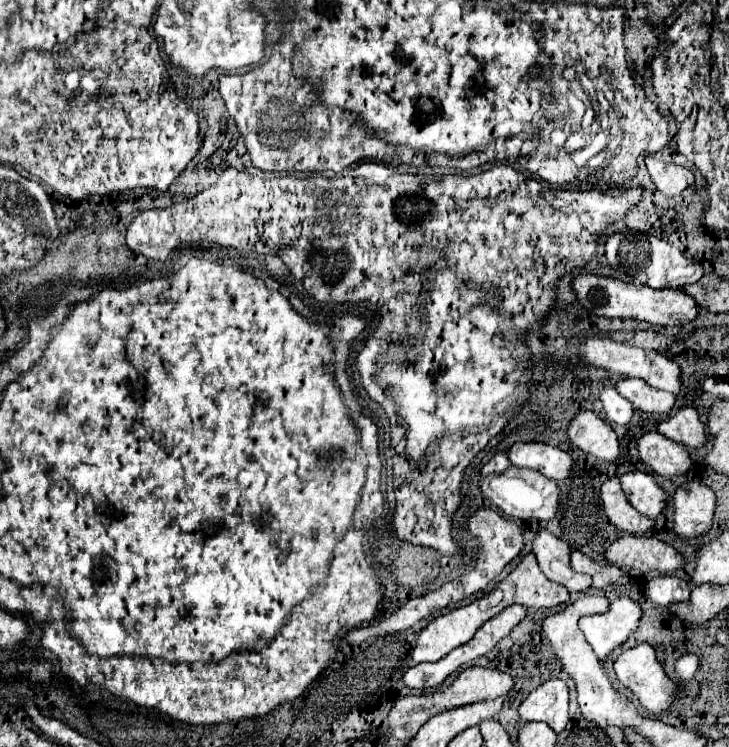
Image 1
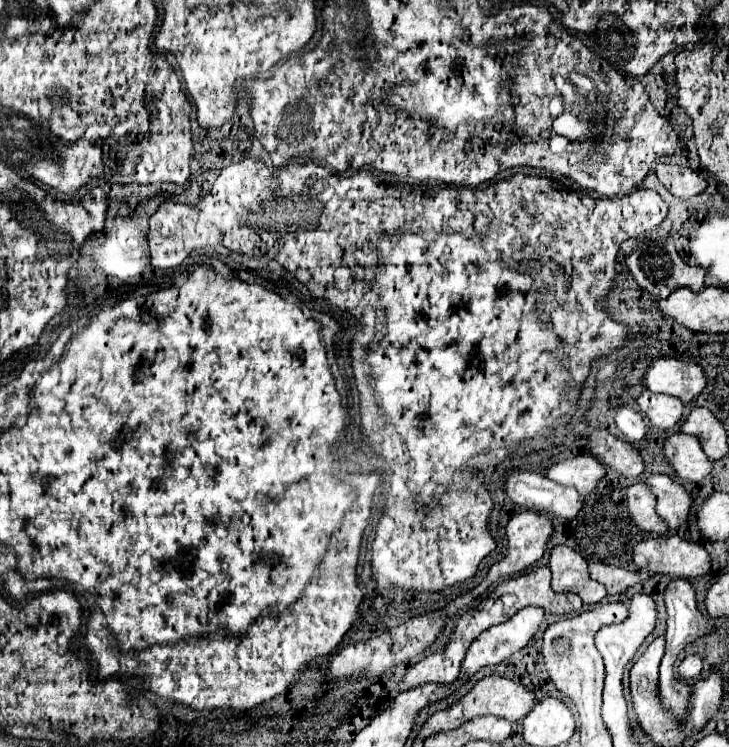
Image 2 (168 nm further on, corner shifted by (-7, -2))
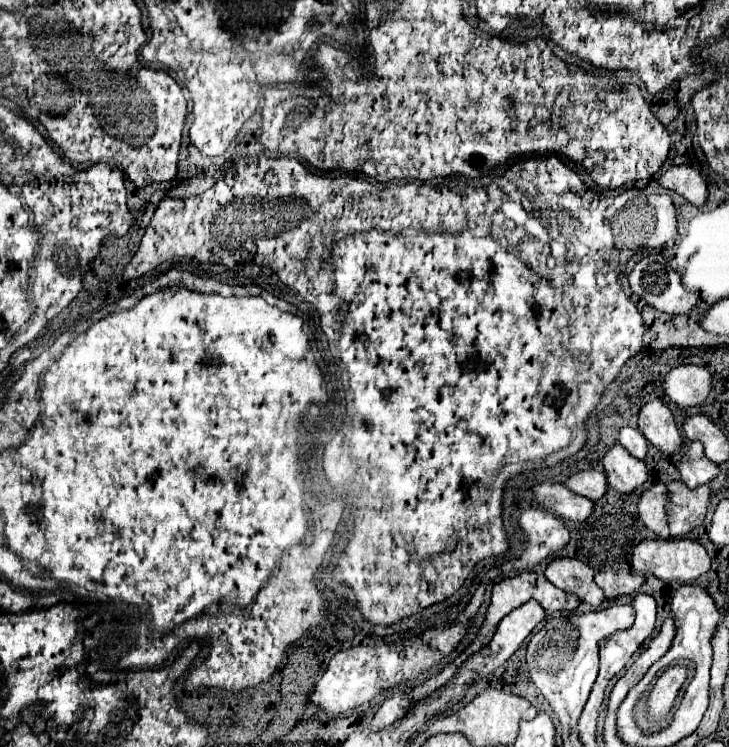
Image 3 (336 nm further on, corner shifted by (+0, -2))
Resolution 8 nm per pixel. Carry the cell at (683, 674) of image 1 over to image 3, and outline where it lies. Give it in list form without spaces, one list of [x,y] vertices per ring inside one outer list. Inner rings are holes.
[[[670,666],[656,680],[656,684],[648,696],[648,712],[654,722],[660,722],[670,712],[670,708],[678,696],[678,690],[682,688],[686,678],[688,678],[686,666]]]

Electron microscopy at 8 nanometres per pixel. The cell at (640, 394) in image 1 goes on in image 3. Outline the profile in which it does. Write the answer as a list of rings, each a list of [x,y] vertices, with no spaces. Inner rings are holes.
[[[650,400],[640,406],[638,428],[648,438],[648,442],[660,448],[664,454],[672,454],[682,446],[674,416],[662,400]]]

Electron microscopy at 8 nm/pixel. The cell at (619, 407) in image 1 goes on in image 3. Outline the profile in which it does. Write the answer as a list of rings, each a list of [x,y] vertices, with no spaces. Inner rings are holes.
[[[622,426],[620,428],[620,438],[618,442],[634,456],[634,458],[644,458],[646,450],[648,450],[648,440],[642,436],[642,432],[638,428],[632,426]]]

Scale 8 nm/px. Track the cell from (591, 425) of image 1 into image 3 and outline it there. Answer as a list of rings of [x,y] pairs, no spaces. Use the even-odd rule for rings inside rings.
[[[614,444],[604,452],[602,464],[608,484],[622,494],[634,492],[648,480],[646,464],[638,458],[632,458],[632,454],[628,454],[628,450],[624,450],[620,444]]]

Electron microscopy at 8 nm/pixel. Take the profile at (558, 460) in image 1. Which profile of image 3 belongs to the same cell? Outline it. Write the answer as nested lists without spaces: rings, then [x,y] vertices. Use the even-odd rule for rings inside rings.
[[[580,470],[566,478],[564,486],[584,498],[598,500],[606,494],[606,474],[598,470]]]

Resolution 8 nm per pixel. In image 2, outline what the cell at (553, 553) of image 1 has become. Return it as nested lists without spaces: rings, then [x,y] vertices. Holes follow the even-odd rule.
[[[555,546],[549,558],[555,592],[573,592],[583,604],[597,604],[605,598],[605,586],[589,578],[587,560],[567,546]]]

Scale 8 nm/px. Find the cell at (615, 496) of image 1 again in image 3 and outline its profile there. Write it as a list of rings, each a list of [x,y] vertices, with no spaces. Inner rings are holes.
[[[654,484],[648,490],[644,490],[638,496],[638,516],[644,522],[644,526],[652,532],[656,532],[660,538],[670,538],[668,522],[666,522],[666,486]]]

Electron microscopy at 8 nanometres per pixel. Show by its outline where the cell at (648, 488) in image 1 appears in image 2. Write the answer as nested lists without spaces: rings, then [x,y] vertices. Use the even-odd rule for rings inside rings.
[[[649,476],[645,480],[657,496],[657,514],[669,524],[669,528],[679,528],[689,520],[689,512],[693,506],[693,494],[687,492],[681,484],[671,480],[669,476]]]

